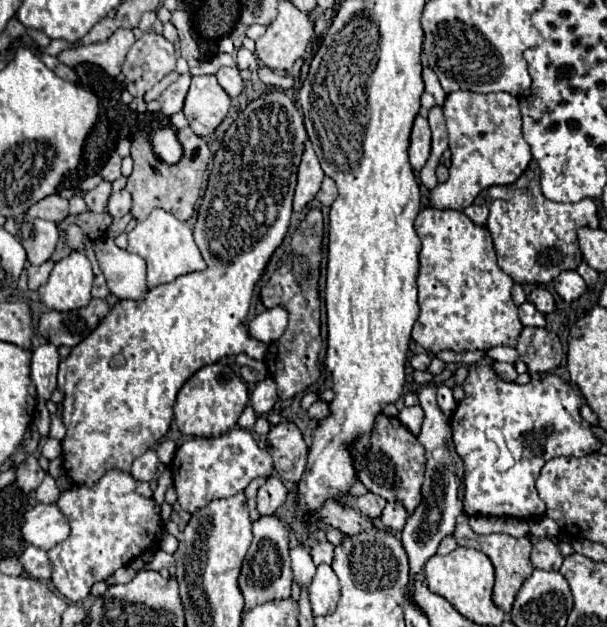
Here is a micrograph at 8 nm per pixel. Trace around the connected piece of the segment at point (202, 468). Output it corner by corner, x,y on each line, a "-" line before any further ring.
232,428
216,438
186,440
176,452
178,454
174,454
170,472
178,494
178,504
186,512
204,508
216,498
226,498
244,492
254,478
272,474
272,458
266,450
258,448
258,442
254,440
252,432
244,428

